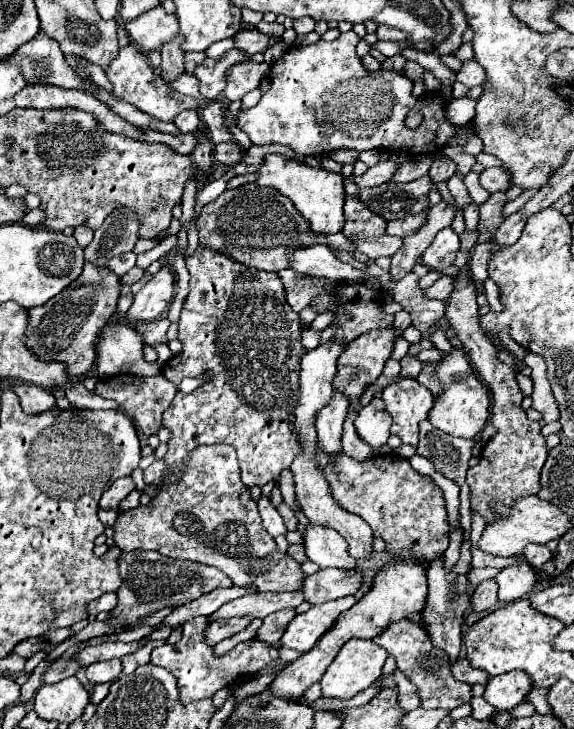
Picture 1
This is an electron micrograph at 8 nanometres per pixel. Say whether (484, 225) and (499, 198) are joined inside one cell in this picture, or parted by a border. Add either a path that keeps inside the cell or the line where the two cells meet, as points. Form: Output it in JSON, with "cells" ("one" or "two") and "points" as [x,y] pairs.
{"cells":"one","points":[[495,213]]}

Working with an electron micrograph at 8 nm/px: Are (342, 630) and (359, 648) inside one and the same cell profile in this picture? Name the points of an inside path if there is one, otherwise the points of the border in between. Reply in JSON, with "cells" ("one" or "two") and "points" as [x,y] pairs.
{"cells":"two","points":[[320,682],[327,667],[331,665],[333,659],[337,657],[337,653],[339,653],[347,641],[353,638],[373,640]]}

